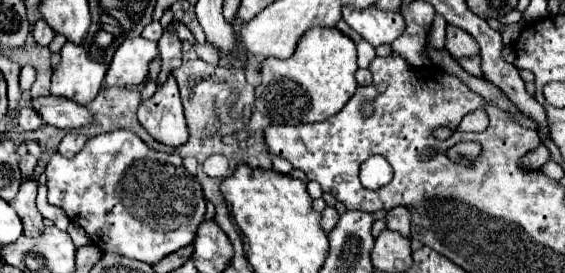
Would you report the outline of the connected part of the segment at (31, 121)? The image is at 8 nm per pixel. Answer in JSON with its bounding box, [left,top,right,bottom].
[18,108,44,130]

